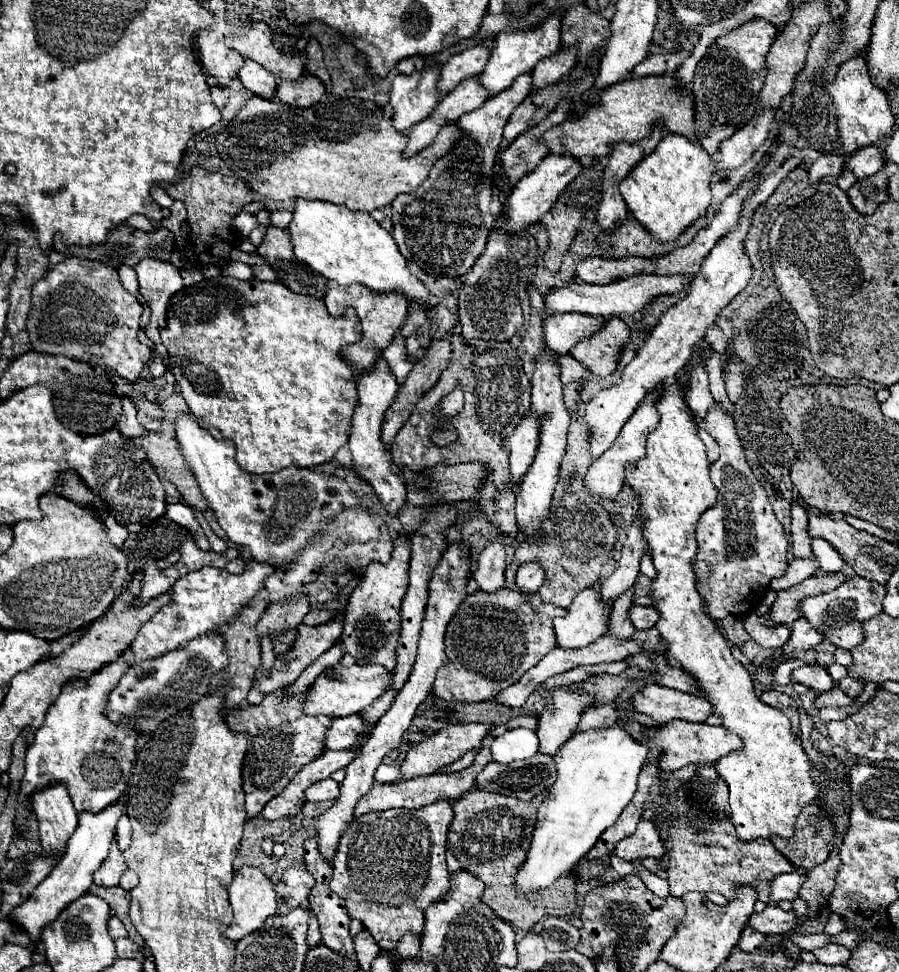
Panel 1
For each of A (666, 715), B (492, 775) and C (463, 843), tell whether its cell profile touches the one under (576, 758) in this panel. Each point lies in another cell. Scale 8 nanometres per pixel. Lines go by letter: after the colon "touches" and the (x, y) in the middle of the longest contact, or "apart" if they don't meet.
A: apart
B: touches (556, 774)
C: touches (526, 858)

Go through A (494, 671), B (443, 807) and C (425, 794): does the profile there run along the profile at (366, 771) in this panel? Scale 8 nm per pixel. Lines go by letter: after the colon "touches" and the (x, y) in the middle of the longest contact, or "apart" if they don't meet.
A: touches (444, 642)
B: touches (340, 836)
C: touches (360, 798)

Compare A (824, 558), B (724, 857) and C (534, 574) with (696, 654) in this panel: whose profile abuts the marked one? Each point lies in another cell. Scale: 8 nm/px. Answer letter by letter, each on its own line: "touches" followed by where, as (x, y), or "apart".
A: apart
B: touches (741, 839)
C: apart

